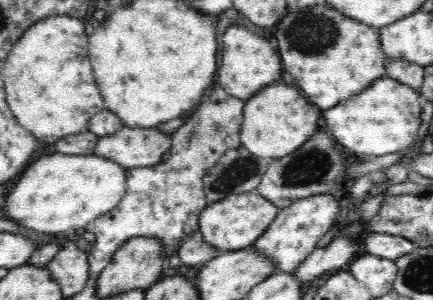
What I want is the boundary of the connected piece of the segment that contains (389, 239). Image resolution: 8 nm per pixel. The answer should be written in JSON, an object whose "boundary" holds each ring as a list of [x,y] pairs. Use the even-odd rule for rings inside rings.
{"boundary":[[[388,233],[367,234],[364,242],[367,254],[392,261],[411,253],[416,248],[409,239]]]}

